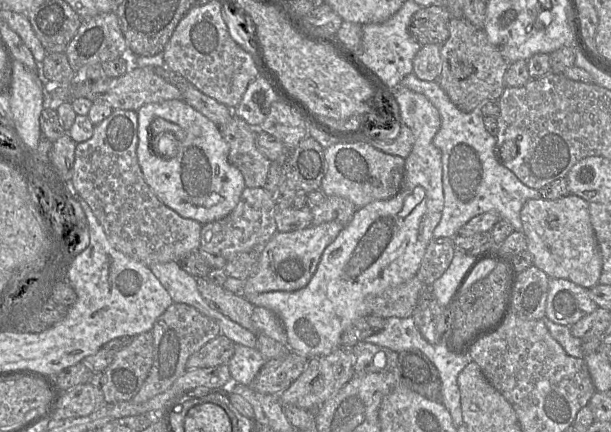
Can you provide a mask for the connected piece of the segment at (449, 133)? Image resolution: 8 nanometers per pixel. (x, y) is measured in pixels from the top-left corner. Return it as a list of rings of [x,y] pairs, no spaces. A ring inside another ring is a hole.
[[[413,73],[406,75],[400,85],[424,95],[438,110],[441,118],[441,126],[433,143],[442,154],[444,207],[441,219],[433,231],[433,238],[453,239],[470,219],[487,212],[508,221],[514,231],[523,232],[522,207],[530,199],[542,198],[540,191],[524,185],[512,171],[502,165],[496,146],[497,139],[485,128],[479,107],[471,112],[460,110],[438,81],[423,81]]]

